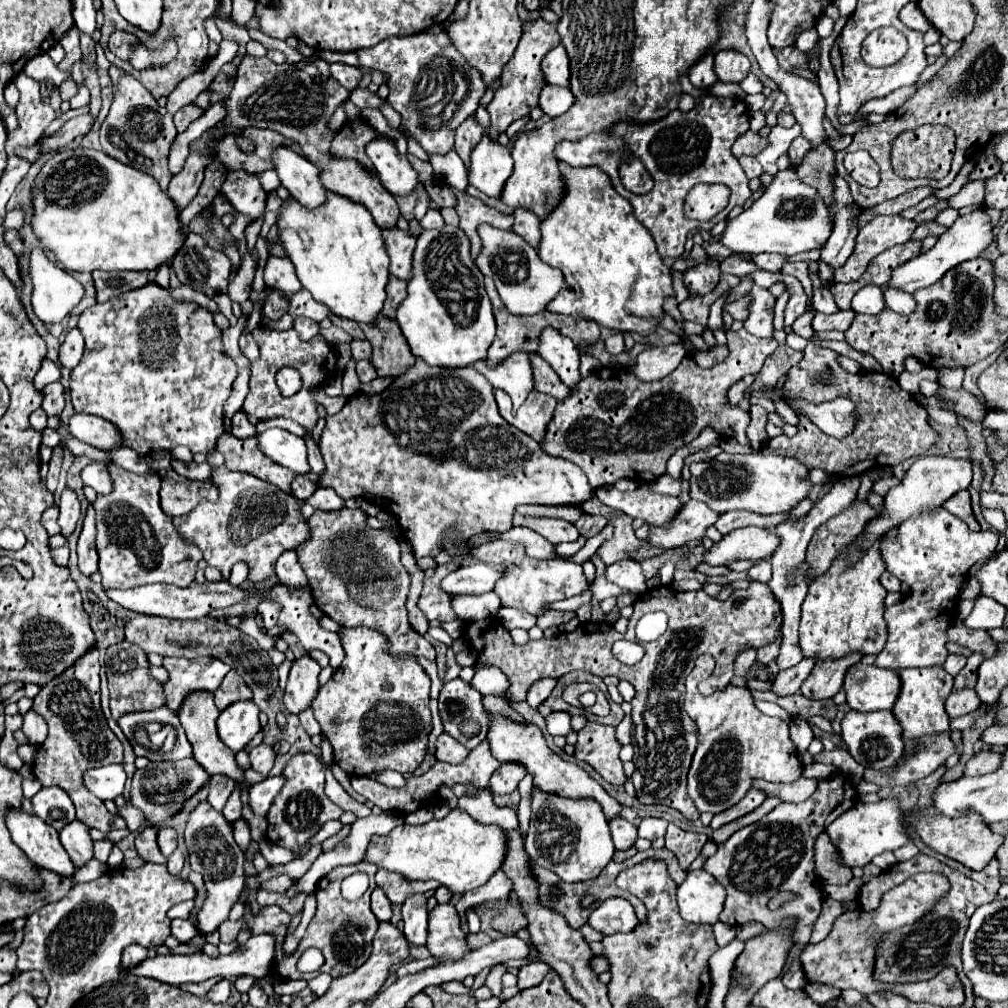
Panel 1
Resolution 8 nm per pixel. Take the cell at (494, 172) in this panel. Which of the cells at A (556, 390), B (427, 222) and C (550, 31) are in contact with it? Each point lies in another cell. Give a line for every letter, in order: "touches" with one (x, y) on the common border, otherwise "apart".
A: apart
B: apart
C: touches (490, 137)

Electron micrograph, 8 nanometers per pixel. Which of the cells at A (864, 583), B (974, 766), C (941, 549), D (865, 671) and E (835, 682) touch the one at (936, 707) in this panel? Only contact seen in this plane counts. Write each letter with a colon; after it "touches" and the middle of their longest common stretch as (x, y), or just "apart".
A: apart
B: apart
C: touches (920, 668)
D: touches (900, 691)
E: apart

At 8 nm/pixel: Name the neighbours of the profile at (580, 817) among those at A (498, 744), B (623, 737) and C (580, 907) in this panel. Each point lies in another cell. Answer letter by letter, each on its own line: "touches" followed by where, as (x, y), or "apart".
A: touches (575, 798)
B: apart
C: touches (565, 880)

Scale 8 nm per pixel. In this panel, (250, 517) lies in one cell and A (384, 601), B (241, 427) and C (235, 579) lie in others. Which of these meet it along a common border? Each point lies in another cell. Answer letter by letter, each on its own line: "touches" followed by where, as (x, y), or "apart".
A: touches (310, 535)
B: apart
C: touches (235, 564)

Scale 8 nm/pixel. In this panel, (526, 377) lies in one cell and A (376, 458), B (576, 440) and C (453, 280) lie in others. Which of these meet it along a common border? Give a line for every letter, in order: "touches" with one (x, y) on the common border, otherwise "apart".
A: touches (484, 376)
B: apart
C: touches (479, 361)

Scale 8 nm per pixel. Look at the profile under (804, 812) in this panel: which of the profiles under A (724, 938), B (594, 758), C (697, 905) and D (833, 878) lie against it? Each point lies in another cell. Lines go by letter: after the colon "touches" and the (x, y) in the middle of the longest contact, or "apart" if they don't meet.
A: touches (727, 924)
B: apart
C: touches (722, 886)
D: touches (814, 857)

